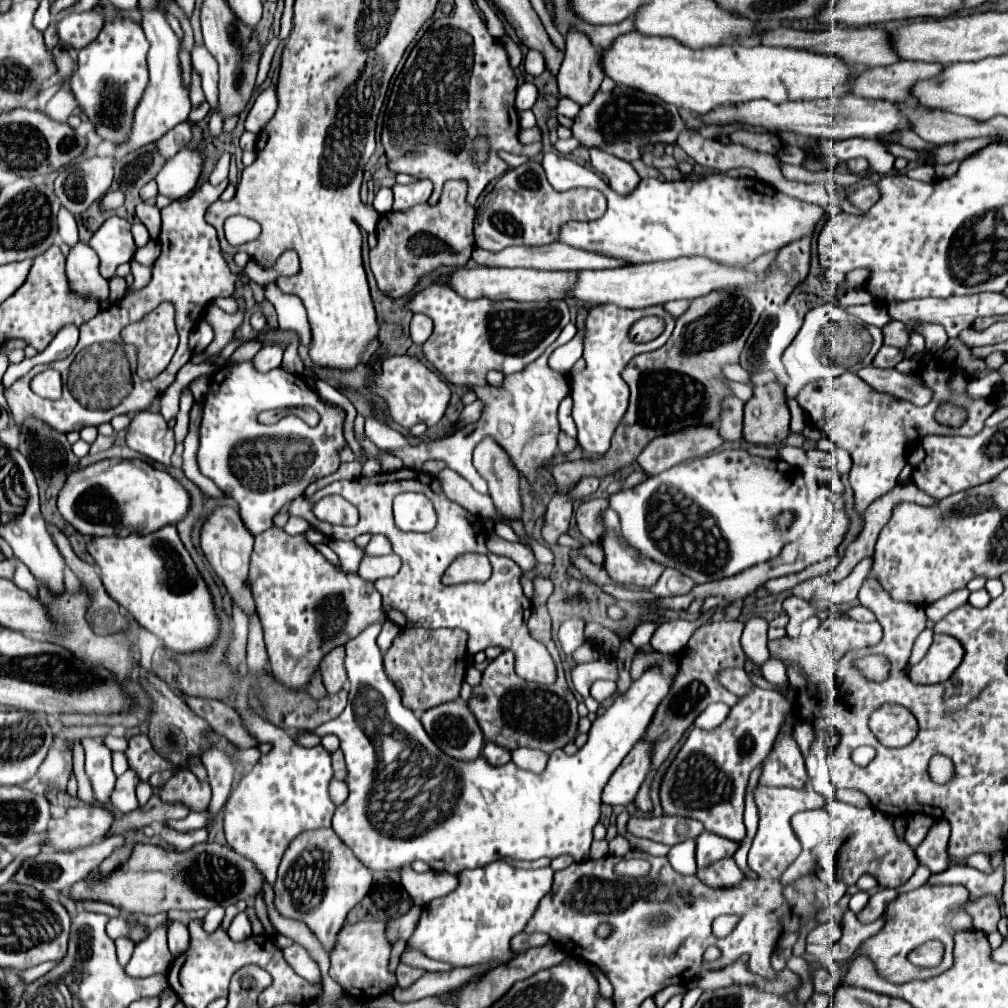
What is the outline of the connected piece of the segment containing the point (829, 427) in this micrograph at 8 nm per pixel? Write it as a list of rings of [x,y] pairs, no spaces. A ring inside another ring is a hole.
[[[934,356],[928,358],[926,364],[922,364],[920,378],[928,390],[932,390],[932,402],[928,406],[912,406],[908,400],[900,400],[896,396],[876,392],[872,386],[868,386],[860,376],[854,372],[844,372],[838,378],[832,380],[814,380],[808,382],[800,392],[798,392],[798,404],[802,410],[810,416],[810,422],[818,428],[824,430],[824,434],[838,446],[844,448],[854,464],[850,470],[850,484],[854,488],[854,498],[856,498],[856,510],[864,514],[866,506],[876,500],[878,496],[890,492],[898,484],[898,474],[906,466],[906,450],[916,438],[922,438],[924,432],[930,434],[958,434],[958,436],[974,436],[984,428],[984,420],[996,410],[996,404],[992,400],[972,400],[968,392],[962,394],[952,394],[950,380],[956,372],[962,372],[956,366],[948,366],[946,362],[936,362]],[[942,400],[950,400],[954,404],[962,404],[968,410],[968,420],[964,422],[962,428],[950,428],[938,424],[934,420],[936,406]]]

